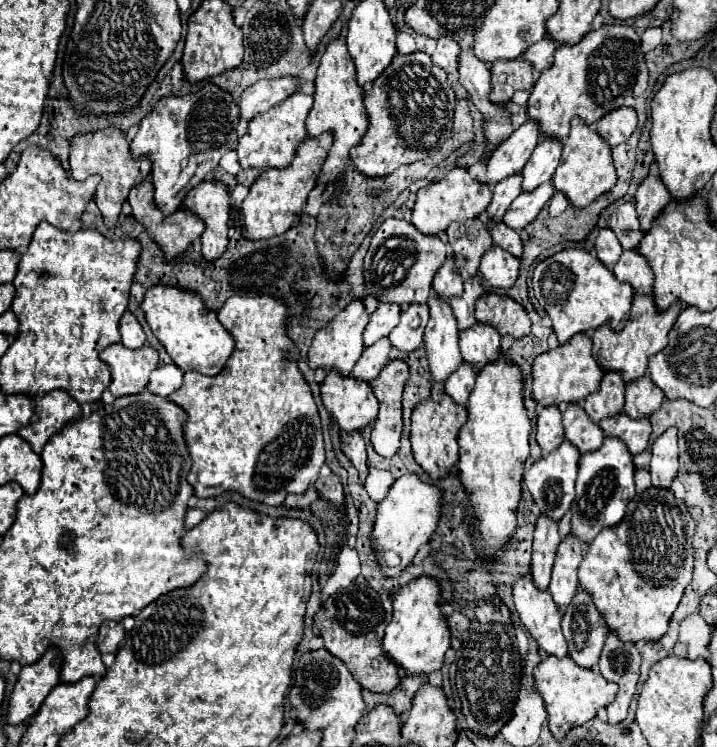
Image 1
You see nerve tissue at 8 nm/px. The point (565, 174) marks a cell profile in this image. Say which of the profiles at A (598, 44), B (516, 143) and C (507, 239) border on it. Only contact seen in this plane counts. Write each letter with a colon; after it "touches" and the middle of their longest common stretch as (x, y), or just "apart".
A: touches (570, 122)
B: apart
C: apart

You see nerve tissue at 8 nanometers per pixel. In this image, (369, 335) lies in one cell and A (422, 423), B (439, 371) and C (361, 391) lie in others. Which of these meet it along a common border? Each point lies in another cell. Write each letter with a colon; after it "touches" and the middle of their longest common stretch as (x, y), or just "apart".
A: apart
B: apart
C: apart

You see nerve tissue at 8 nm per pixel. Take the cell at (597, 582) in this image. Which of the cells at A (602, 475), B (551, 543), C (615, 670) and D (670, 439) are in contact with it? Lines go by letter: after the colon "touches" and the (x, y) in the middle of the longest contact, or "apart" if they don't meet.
A: touches (613, 525)
B: apart
C: touches (620, 639)
D: touches (661, 487)

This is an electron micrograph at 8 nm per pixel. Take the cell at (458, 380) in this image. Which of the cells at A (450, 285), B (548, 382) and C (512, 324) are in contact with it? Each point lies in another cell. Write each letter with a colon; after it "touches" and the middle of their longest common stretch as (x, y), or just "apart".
A: apart
B: apart
C: apart

